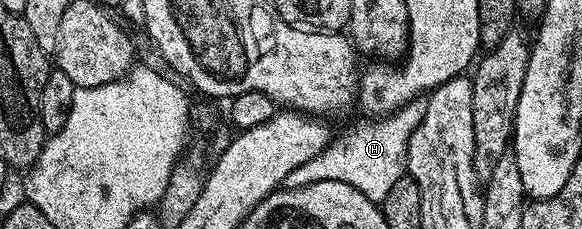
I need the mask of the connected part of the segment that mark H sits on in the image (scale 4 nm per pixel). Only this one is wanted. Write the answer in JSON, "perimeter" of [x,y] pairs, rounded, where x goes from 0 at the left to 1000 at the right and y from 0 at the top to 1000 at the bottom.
{"perimeter":[[[725,424],[708,432],[677,489],[637,515],[643,524],[612,546],[588,594],[576,594],[553,668],[500,742],[488,777],[486,812],[491,825],[522,821],[546,790],[588,790],[627,843],[648,895],[655,891],[672,812],[698,755],[701,616],[730,507],[732,450]]]}

